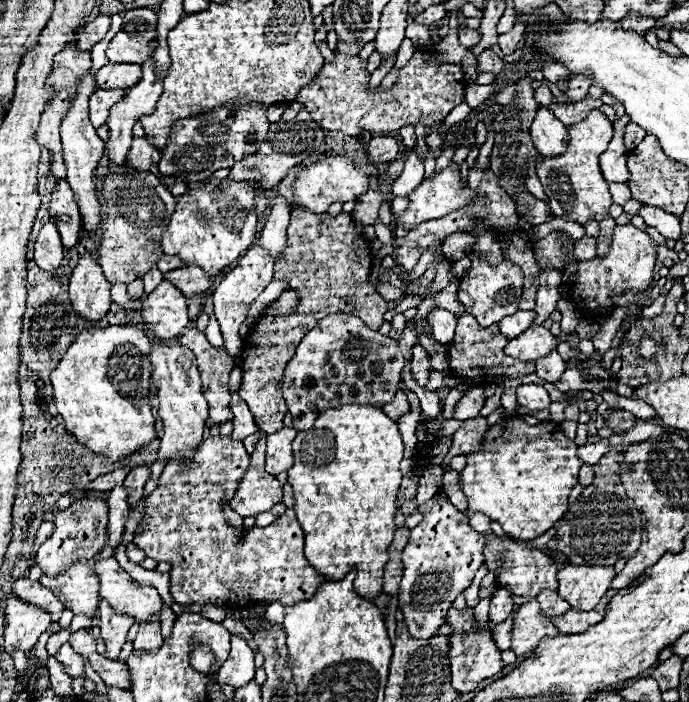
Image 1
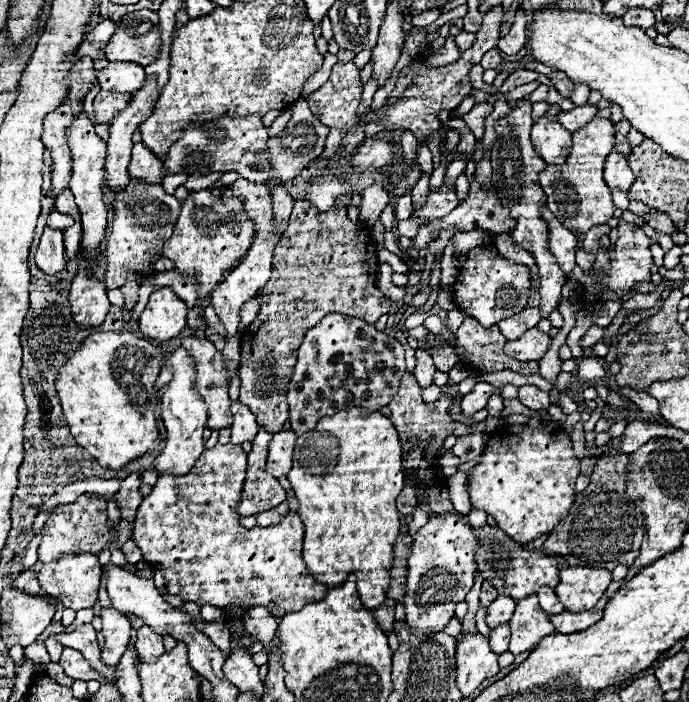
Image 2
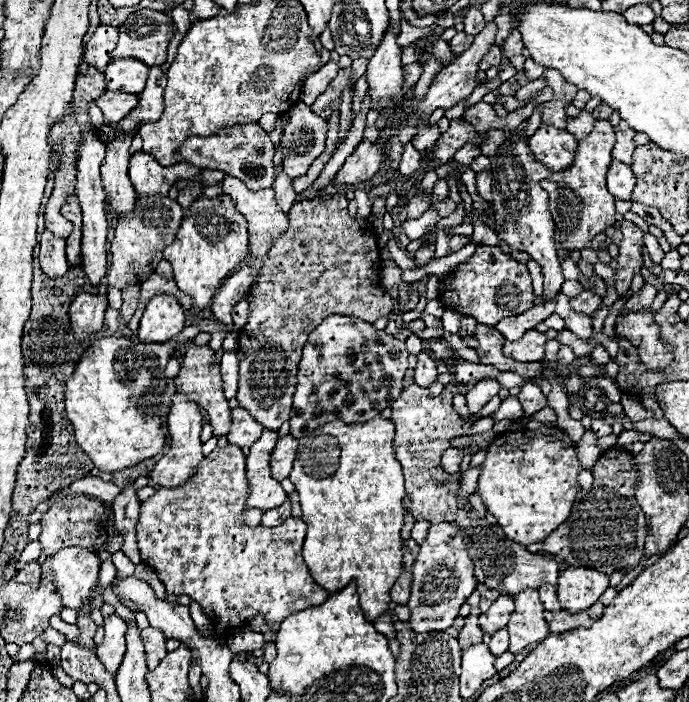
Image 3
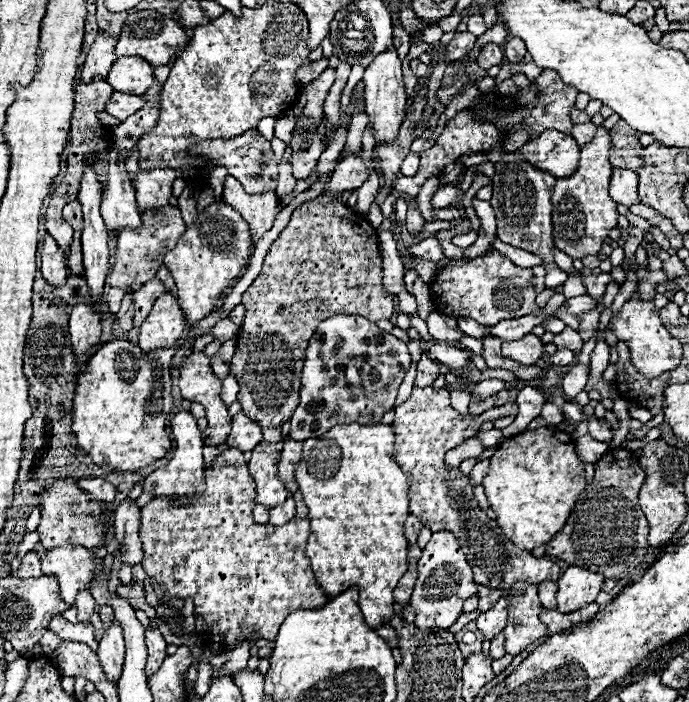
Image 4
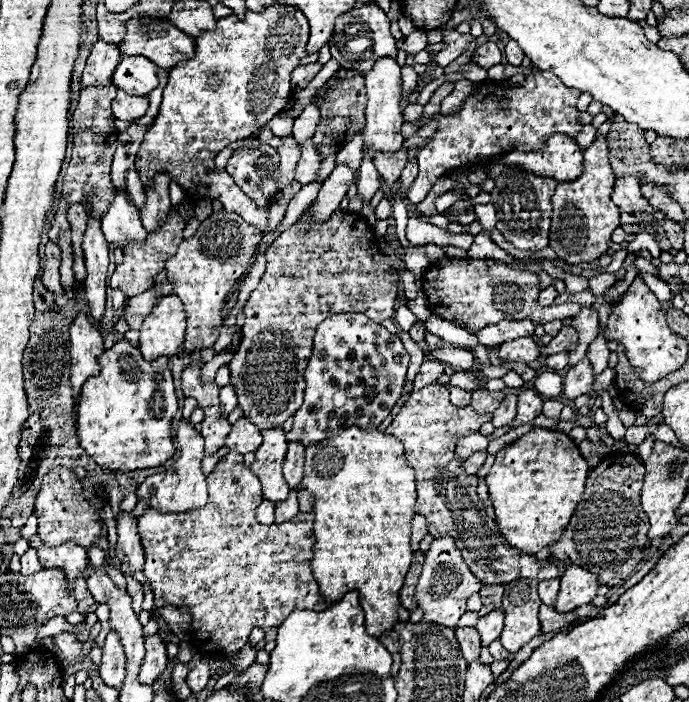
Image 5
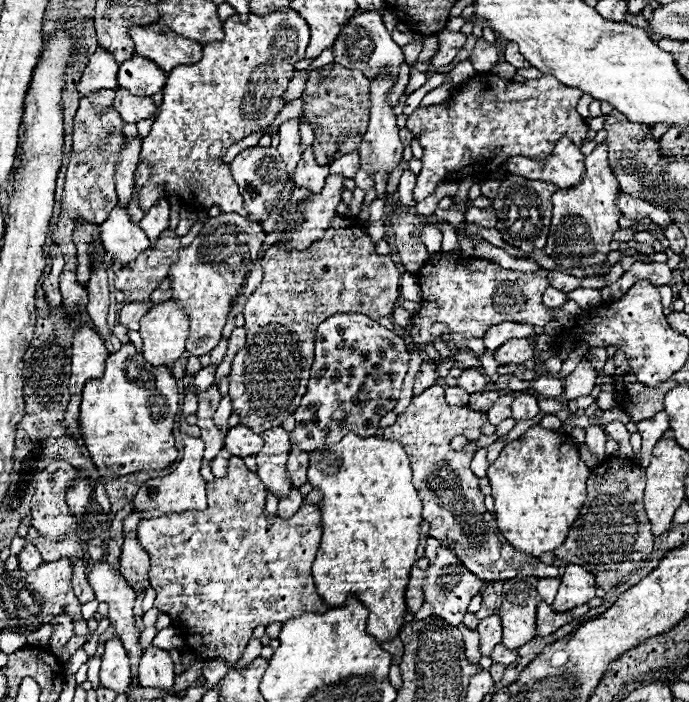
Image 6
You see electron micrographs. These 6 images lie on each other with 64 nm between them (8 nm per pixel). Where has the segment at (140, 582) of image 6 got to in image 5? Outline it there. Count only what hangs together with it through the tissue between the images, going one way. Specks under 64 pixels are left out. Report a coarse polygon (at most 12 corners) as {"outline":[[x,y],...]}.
{"outline":[[120,512],[116,556],[122,572],[142,570],[138,518]]}

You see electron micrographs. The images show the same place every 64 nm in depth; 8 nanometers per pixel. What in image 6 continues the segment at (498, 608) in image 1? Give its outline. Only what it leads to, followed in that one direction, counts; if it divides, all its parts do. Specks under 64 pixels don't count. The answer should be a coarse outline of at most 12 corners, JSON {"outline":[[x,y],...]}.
{"outline":[[500,616],[480,620],[480,650],[488,656],[502,638]]}

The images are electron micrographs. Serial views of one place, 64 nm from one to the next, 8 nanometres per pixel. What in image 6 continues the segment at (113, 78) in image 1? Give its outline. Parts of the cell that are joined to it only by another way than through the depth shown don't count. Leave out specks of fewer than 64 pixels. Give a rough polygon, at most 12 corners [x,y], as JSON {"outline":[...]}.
{"outline":[[132,56],[116,74],[118,86],[154,96],[166,74],[152,60]]}

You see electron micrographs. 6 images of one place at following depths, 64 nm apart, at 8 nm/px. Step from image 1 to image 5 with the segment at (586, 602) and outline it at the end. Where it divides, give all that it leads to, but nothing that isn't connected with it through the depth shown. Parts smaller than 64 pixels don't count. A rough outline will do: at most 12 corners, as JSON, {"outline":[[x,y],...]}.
{"outline":[[568,566],[560,578],[558,612],[590,604],[598,576]]}

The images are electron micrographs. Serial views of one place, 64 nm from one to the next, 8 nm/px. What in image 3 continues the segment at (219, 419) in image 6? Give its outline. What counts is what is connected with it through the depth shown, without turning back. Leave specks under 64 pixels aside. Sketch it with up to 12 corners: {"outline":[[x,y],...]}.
{"outline":[[238,350],[224,352],[220,368],[230,400],[238,390]]}

